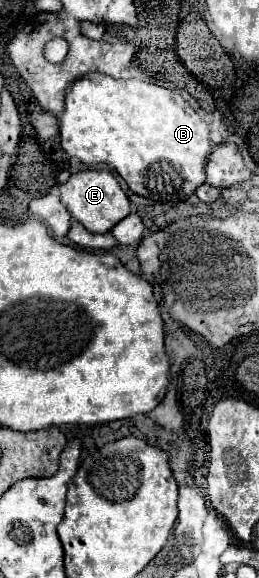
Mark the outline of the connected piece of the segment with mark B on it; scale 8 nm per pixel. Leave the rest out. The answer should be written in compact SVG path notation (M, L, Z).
M97 72L97 77L81 77L65 93L65 109L57 117L61 131L61 147L69 157L91 163L113 165L115 171L127 181L129 189L141 197L153 201L177 201L185 199L205 181L203 165L213 149L207 123L195 113L195 109L175 91L145 83L141 79L113 79Z

